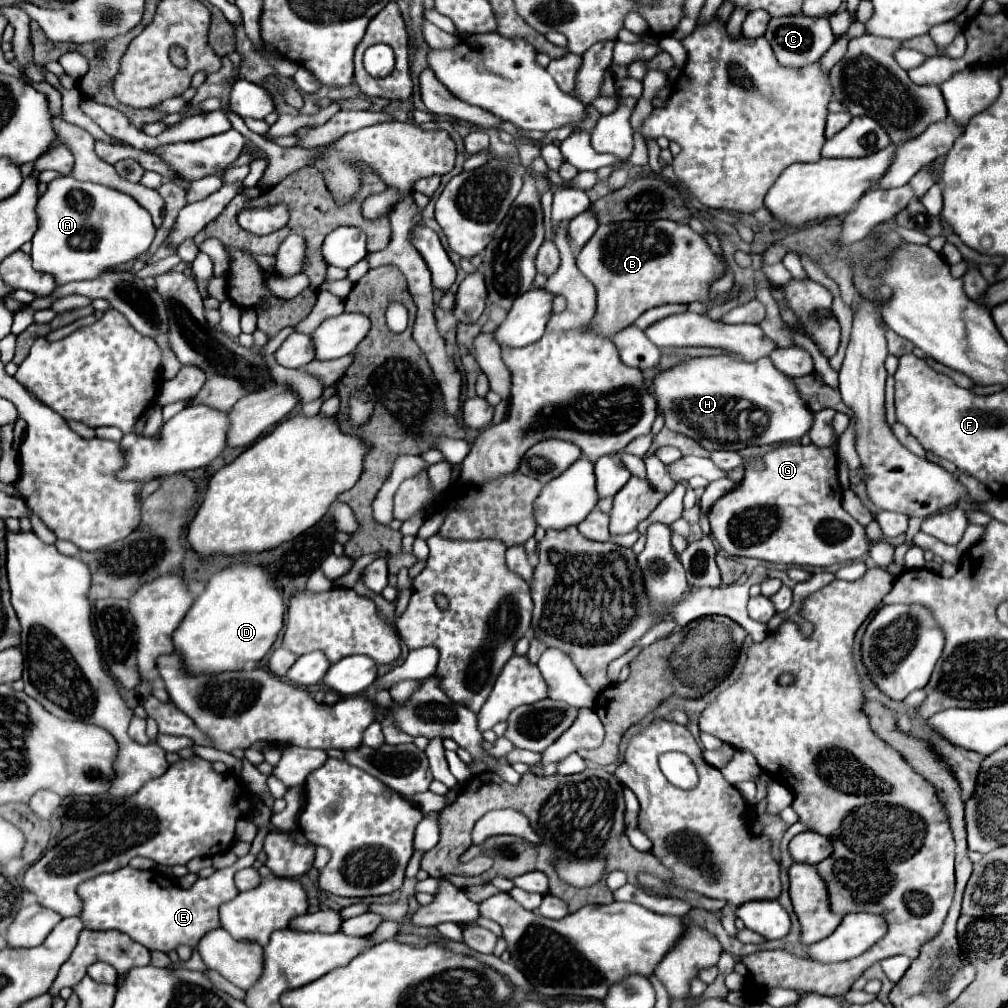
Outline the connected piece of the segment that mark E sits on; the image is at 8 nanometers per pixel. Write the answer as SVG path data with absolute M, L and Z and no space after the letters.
M254 856L238 858L236 864L216 870L208 878L196 880L186 890L176 886L174 880L166 878L158 870L142 872L126 866L122 870L96 876L78 888L78 894L84 900L84 908L80 914L84 920L84 928L124 932L132 940L144 944L148 950L170 952L180 944L194 948L208 930L220 926L220 904L238 896L238 888L234 886L234 874L240 868L252 866L252 862Z

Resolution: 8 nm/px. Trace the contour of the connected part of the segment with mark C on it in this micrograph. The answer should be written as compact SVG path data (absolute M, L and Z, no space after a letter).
M782 16L772 18L764 32L766 40L770 42L778 62L784 66L804 66L806 62L816 62L836 40L828 18L818 16Z

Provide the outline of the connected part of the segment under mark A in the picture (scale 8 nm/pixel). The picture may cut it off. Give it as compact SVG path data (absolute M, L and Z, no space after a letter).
M58 176L48 184L46 192L38 200L36 218L38 218L38 228L34 232L32 252L30 252L34 270L54 274L58 284L66 284L72 280L90 280L102 274L102 270L138 258L148 250L156 232L148 210L142 210L142 206L138 206L134 198L126 196L124 192L106 188L102 184L80 182L72 176Z

